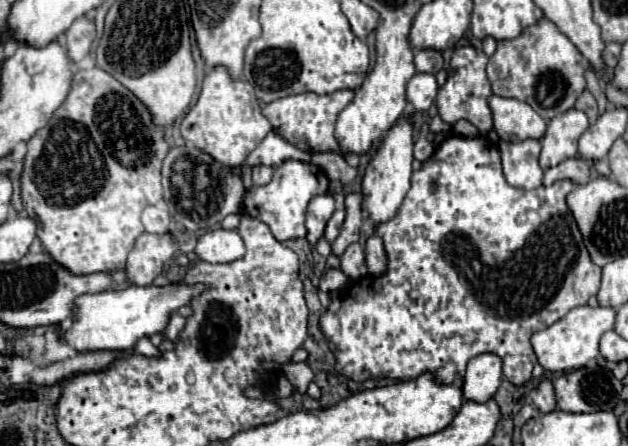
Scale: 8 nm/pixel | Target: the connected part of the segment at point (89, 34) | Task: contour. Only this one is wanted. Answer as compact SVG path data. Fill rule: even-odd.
M78 17L70 29L66 31L66 51L68 57L78 63L84 55L88 55L92 41L96 39L96 25L88 17Z

